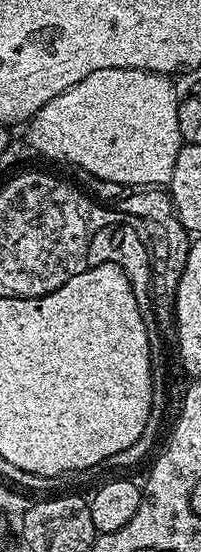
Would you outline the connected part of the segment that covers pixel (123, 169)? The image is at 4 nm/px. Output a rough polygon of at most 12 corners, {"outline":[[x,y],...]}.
{"outline":[[104,69],[28,122],[81,173],[165,187],[183,144],[168,76]]}

